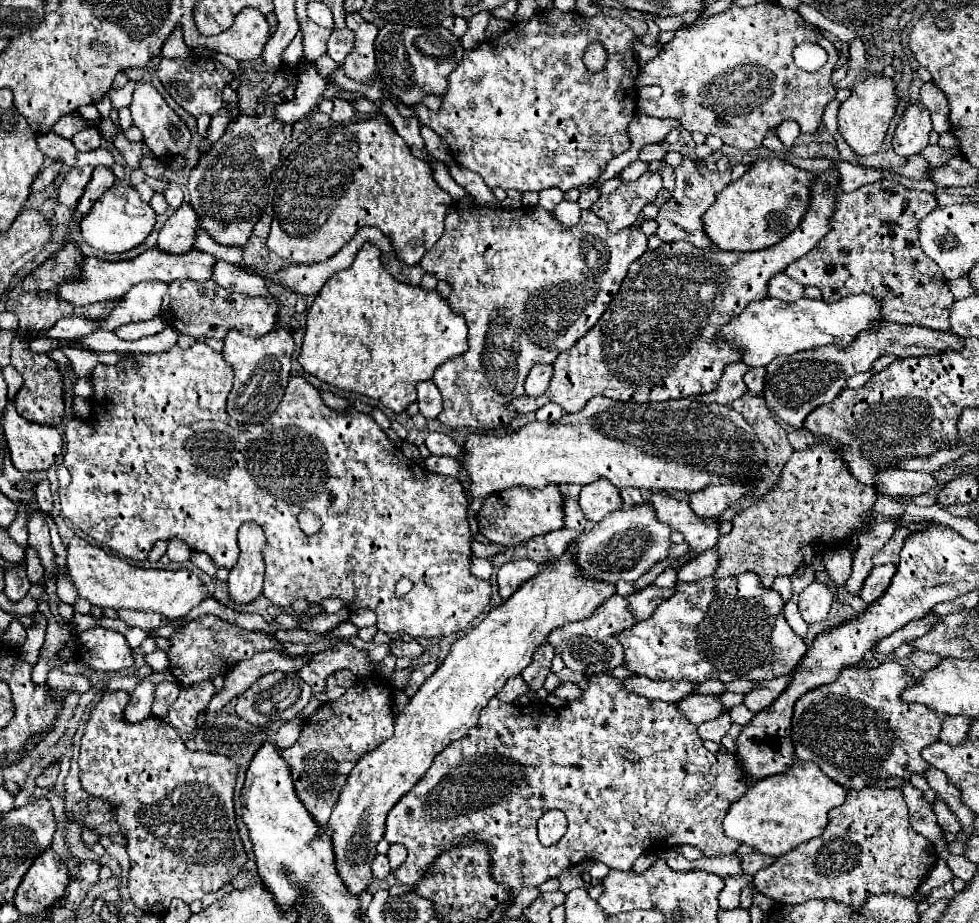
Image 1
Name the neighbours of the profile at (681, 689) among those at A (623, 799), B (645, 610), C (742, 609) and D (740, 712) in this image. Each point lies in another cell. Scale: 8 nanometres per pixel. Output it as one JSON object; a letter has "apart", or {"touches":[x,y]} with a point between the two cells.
{"A":{"touches":[644,696]},"B":"apart","C":{"touches":[665,679]},"D":"apart"}

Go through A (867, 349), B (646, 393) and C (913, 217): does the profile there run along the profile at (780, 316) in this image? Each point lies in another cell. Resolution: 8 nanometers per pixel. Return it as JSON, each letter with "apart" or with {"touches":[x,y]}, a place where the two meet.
{"A":{"touches":[824,345]},"B":{"touches":[730,321]},"C":{"touches":[855,294]}}

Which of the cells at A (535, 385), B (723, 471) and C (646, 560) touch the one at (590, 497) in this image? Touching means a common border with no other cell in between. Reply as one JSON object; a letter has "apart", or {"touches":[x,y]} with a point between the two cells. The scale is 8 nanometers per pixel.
{"A":"apart","B":{"touches":[607,481]},"C":{"touches":[609,514]}}

